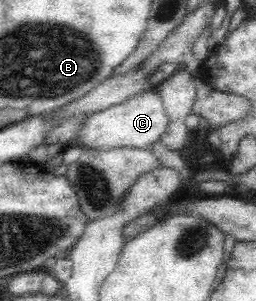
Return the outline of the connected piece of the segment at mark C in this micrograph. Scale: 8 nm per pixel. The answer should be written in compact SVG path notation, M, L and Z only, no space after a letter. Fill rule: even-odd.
M150 89L144 93L137 93L135 97L128 98L119 105L91 113L77 132L77 139L73 140L72 144L84 146L86 149L134 147L151 150L152 144L161 139L168 130L168 121L159 90Z

